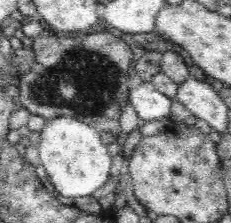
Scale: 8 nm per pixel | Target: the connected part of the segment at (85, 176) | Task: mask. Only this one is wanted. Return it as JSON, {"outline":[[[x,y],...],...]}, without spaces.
{"outline":[[[73,117],[47,120],[38,146],[41,164],[54,189],[63,197],[87,197],[110,181],[112,157],[102,136],[95,127]]]}

